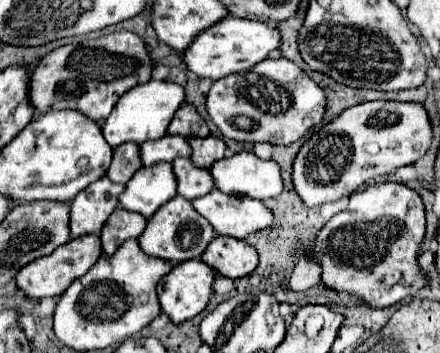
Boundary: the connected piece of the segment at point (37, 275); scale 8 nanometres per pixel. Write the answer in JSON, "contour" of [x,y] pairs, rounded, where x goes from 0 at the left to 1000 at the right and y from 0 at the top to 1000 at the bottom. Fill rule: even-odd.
{"contour":[[[191,666],[182,677],[159,677],[145,700],[132,700],[118,722],[100,734],[77,734],[73,745],[64,745],[64,756],[45,762],[45,773],[36,779],[36,802],[73,847],[123,841],[145,830],[168,790],[191,779],[223,739],[227,722],[232,722],[232,688],[223,666]]]}

